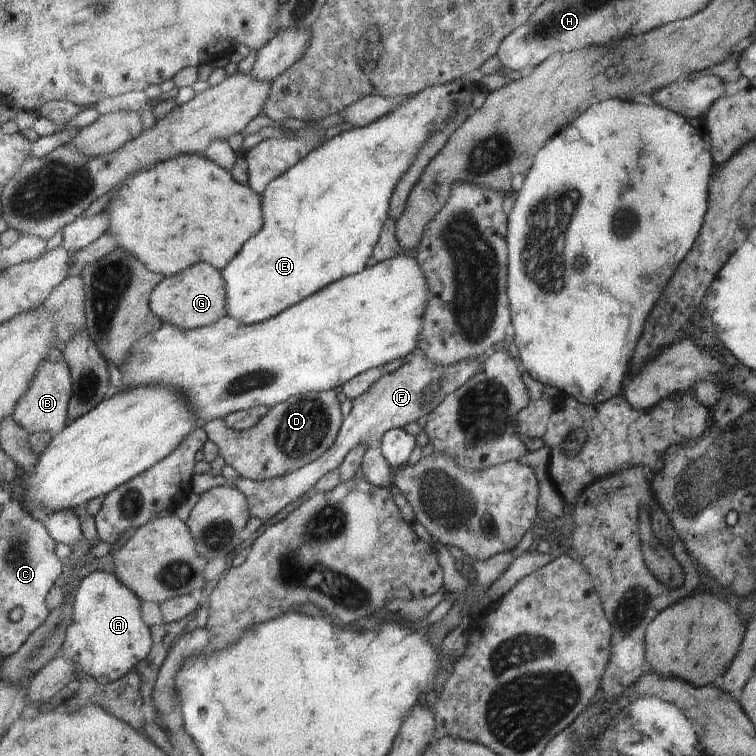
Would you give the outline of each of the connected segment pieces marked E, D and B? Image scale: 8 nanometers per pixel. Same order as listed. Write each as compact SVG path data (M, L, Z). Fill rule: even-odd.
M448 82L444 85L437 85L413 95L404 98L403 104L393 109L387 116L377 119L373 124L366 127L355 127L348 132L342 132L338 136L322 143L320 147L299 162L295 167L290 168L285 175L278 176L265 189L263 195L263 211L265 212L265 227L258 232L257 236L250 239L235 259L230 260L227 267L220 270L221 276L225 282L225 314L233 320L244 325L254 325L263 321L273 319L274 316L281 315L283 311L301 303L302 300L309 299L322 288L329 287L330 284L337 283L338 280L344 279L350 274L356 274L365 271L368 258L372 254L372 248L375 248L381 237L381 229L385 227L385 221L389 216L389 208L392 206L392 195L396 190L397 184L400 183L401 177L408 171L410 164L415 160L417 151L421 147L427 136L432 131L437 131L445 126L446 120L449 119L449 113L457 105L466 105L472 112L474 107L471 103L472 93L480 88L479 82Z
M307 391L292 396L283 403L268 408L263 418L244 431L230 429L223 420L205 422L202 428L219 449L224 462L231 465L240 477L264 481L289 475L324 455L336 442L336 432L342 422L336 392Z
M45 359L41 363L35 380L26 395L18 402L13 416L30 434L37 431L50 431L52 434L62 433L69 425L70 400L72 400L73 370L63 362Z

